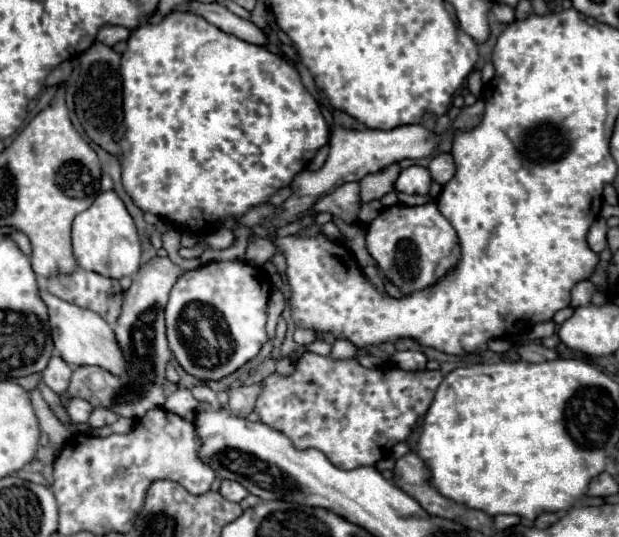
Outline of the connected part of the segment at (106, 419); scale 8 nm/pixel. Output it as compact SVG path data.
M95 407L91 417L89 417L89 425L91 427L103 427L109 423L115 423L119 419L119 415L115 415L113 411L107 411L105 407Z

